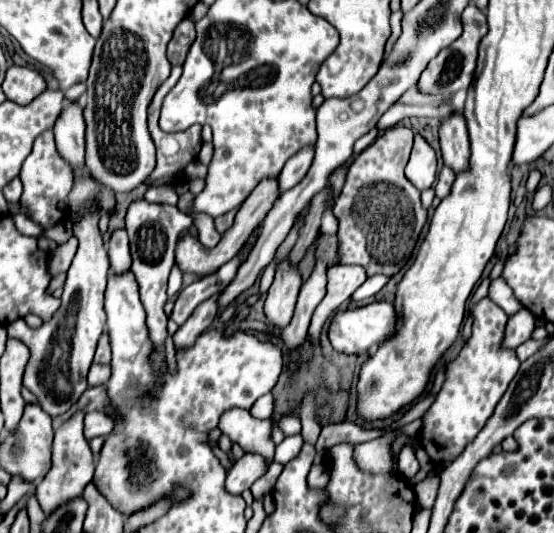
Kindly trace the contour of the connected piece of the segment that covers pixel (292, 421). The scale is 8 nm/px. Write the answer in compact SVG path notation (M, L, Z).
M272 412L270 418L272 418L272 420L274 420L274 418L278 420L278 428L284 432L284 436L300 434L300 418L298 418L298 416L284 416L284 414Z

